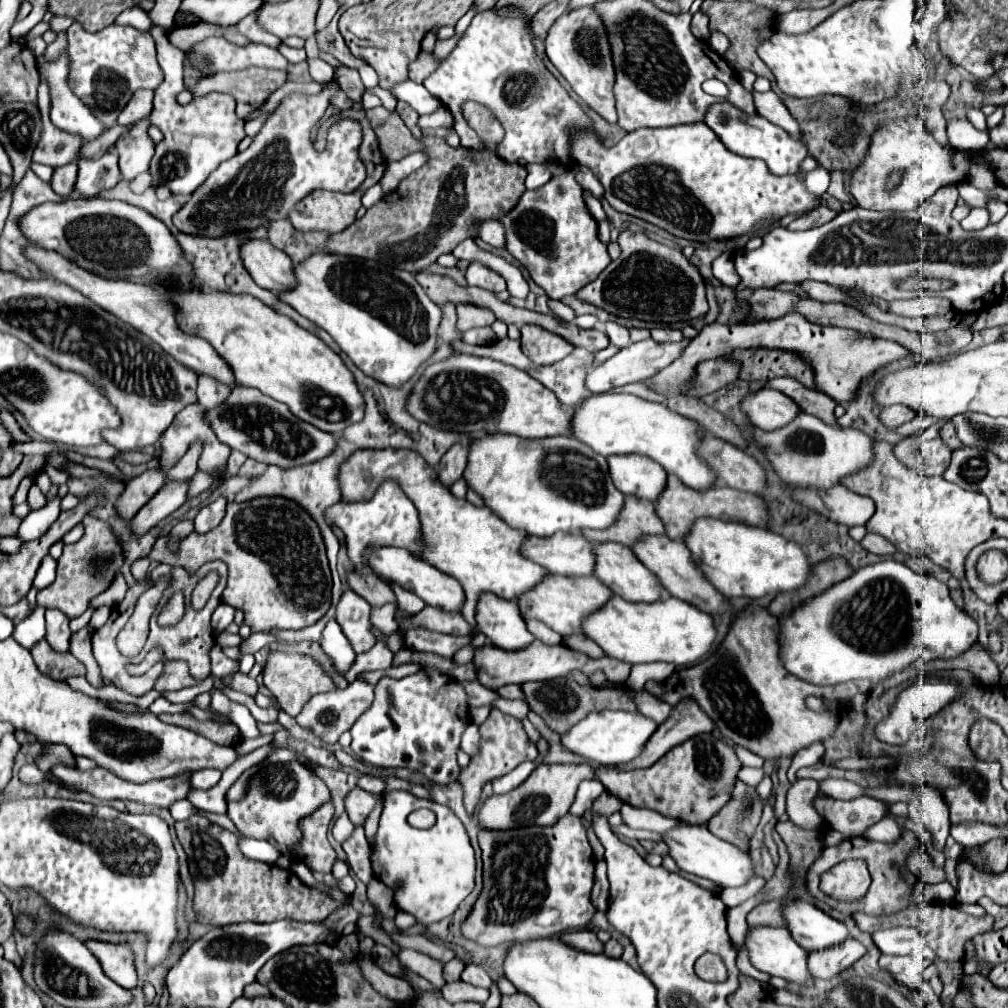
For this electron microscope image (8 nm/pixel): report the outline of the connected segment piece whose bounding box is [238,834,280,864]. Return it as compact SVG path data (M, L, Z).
M240 834L238 844L240 844L240 852L250 860L260 860L260 862L266 862L266 864L274 864L280 856L272 848L272 844L268 844L266 840L254 840L254 838L248 838L248 836Z

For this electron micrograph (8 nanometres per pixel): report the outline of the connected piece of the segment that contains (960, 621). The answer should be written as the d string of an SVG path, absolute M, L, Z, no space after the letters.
M884 560L860 568L836 588L828 588L820 600L804 604L800 612L792 612L792 620L780 622L780 642L784 644L784 666L796 678L816 684L834 686L850 680L870 680L872 694L884 690L884 680L906 670L920 660L950 660L964 654L978 638L976 622L960 610L948 592L948 586L932 576L916 574L902 562Z

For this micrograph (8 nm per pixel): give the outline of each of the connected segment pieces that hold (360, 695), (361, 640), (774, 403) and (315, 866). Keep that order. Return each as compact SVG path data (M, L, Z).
M358 678L354 680L348 688L344 690L336 690L336 692L324 692L320 696L314 696L306 706L304 712L300 712L300 716L296 716L294 720L302 726L312 730L320 740L324 740L326 744L336 744L340 734L350 730L352 724L366 712L368 706L372 706L374 702L374 684Z
M346 590L336 606L336 622L340 624L344 636L350 640L356 654L370 650L376 644L376 636L370 622L372 606L356 592Z
M766 388L746 396L742 408L748 412L752 424L766 432L788 426L800 414L800 408L792 402L792 398Z
M326 802L310 816L300 820L302 840L296 844L296 860L306 864L312 872L332 872L336 862L336 850L328 842L328 824L334 816L334 802Z

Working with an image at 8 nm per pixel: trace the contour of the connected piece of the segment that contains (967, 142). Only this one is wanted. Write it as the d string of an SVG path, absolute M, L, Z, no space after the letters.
M968 120L948 122L948 140L956 150L982 150L988 144L988 134L976 130Z

